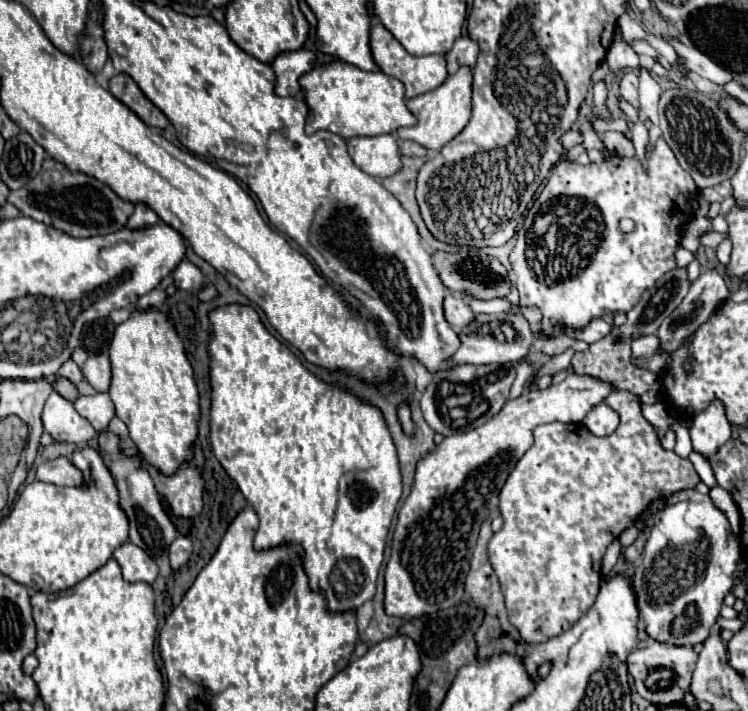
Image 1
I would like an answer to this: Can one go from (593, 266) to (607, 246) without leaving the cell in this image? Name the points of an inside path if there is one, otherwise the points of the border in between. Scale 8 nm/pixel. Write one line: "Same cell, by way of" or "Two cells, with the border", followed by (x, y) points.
Same cell, by way of (606, 261)

